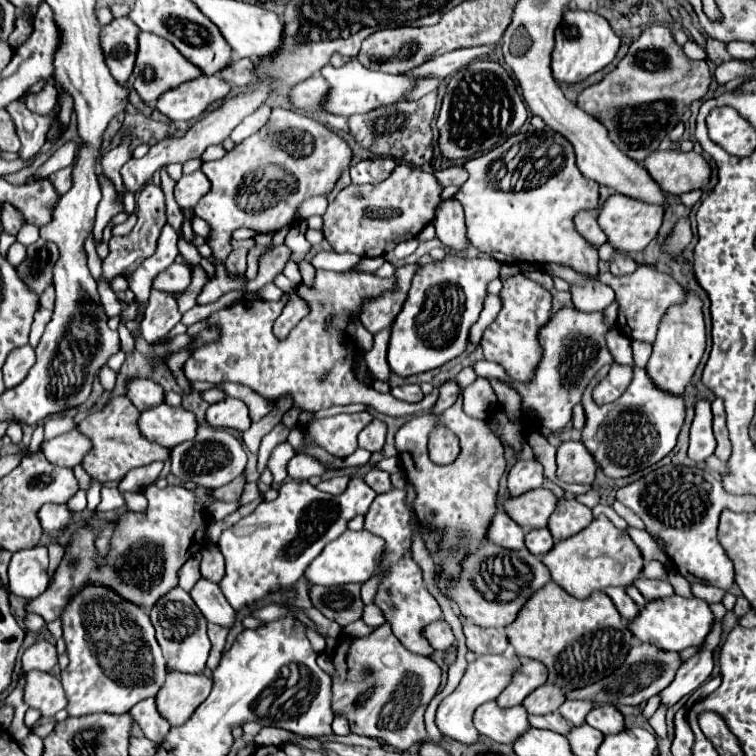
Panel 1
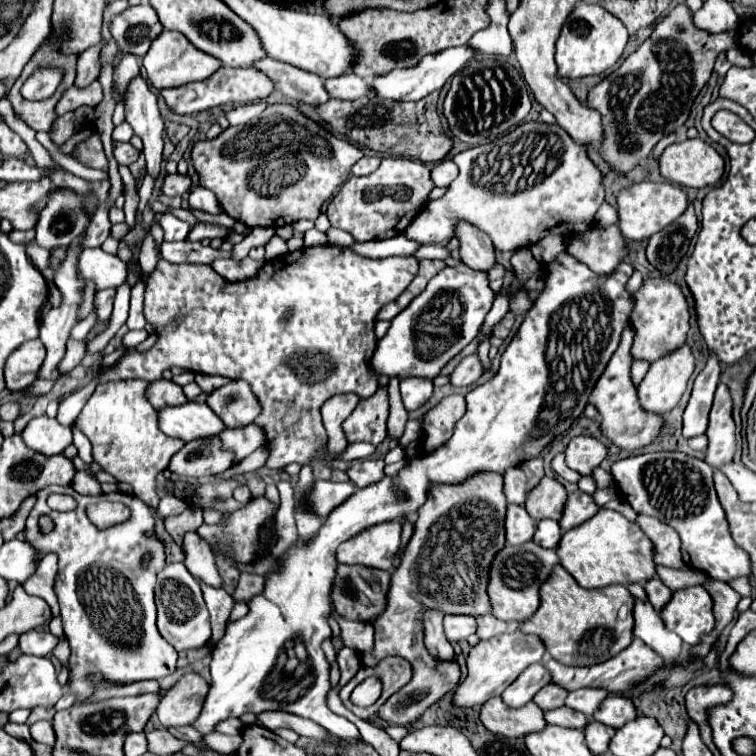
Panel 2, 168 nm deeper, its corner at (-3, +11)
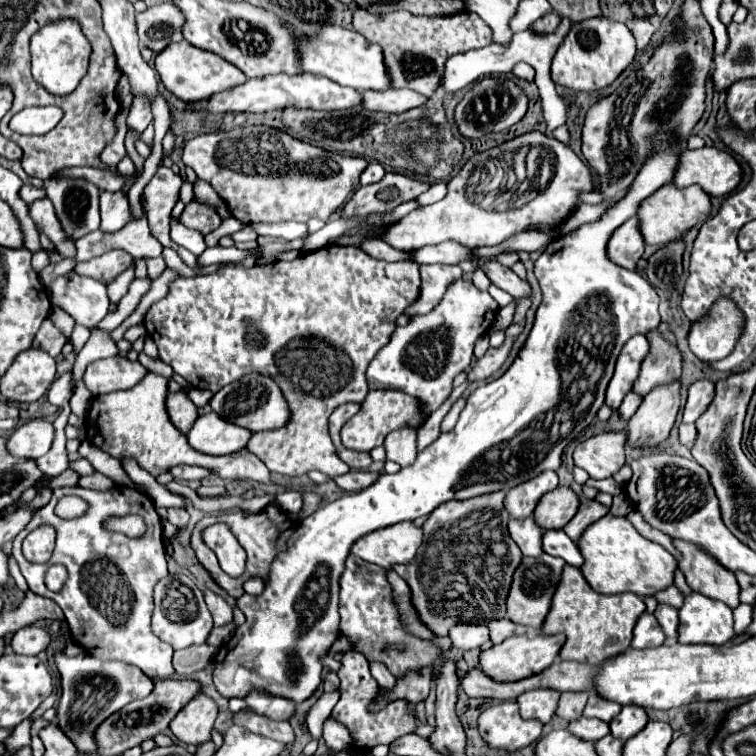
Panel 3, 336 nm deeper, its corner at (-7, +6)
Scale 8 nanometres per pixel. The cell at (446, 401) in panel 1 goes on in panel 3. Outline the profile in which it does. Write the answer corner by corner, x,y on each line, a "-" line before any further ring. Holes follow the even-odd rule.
506,337
504,345
502,345
500,349
492,349
492,347
490,347
490,349
486,351
486,355
484,355
482,359
478,359
474,367
468,369
468,379
466,379
466,381
468,381
468,383
478,383
478,381
488,379
492,373
496,373
496,371
502,367
502,363
504,363
504,359
506,359
512,343
514,343
514,339
512,339
512,337

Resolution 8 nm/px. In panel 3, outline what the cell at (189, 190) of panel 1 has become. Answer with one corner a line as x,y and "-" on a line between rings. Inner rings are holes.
160,167
144,189
144,207
148,211
148,223
150,223
152,235
164,247
172,247
188,267
199,268
196,255
192,255
190,251
176,245
168,235
170,233
168,217
170,217
172,207
180,199
180,185
182,185
180,175
176,175
168,167

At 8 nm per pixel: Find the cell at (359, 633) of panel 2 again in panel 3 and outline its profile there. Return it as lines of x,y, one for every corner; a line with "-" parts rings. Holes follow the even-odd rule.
370,661
370,671
372,671
372,677
378,681
380,687
384,687
384,689
394,687
394,675
386,669
386,665
382,665
378,661

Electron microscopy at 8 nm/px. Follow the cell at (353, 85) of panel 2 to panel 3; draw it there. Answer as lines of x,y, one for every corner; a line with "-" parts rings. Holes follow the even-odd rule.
382,89
382,91
362,91
362,107
370,111
384,113
404,113
412,107
426,103
426,97
414,93
412,89

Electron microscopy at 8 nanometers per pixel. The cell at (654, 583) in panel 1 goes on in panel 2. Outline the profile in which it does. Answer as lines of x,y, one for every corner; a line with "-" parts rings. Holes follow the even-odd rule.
658,578
648,580
648,582
644,584
644,590
646,590
648,600
650,600
650,604
654,606
656,612
660,612
660,610
666,606
666,602
670,600
670,596
672,596
672,590
666,588

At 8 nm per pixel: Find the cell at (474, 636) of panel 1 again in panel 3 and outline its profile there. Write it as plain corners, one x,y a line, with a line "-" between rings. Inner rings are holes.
508,619
490,621
490,623
488,623
488,629
490,629
490,639
492,639
492,643
500,643
500,641
506,639
506,637
526,633
526,627
524,627
524,625
512,623
512,621
508,621

